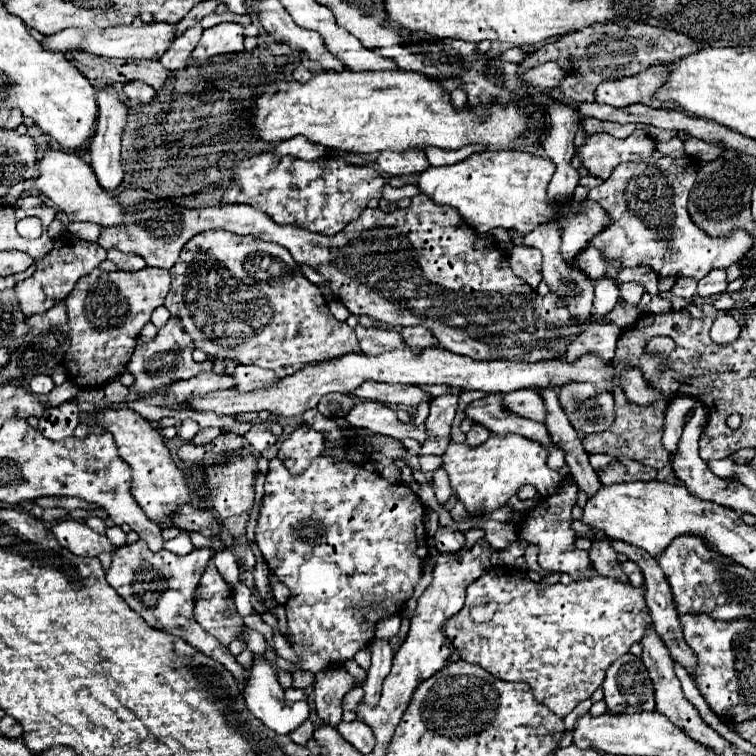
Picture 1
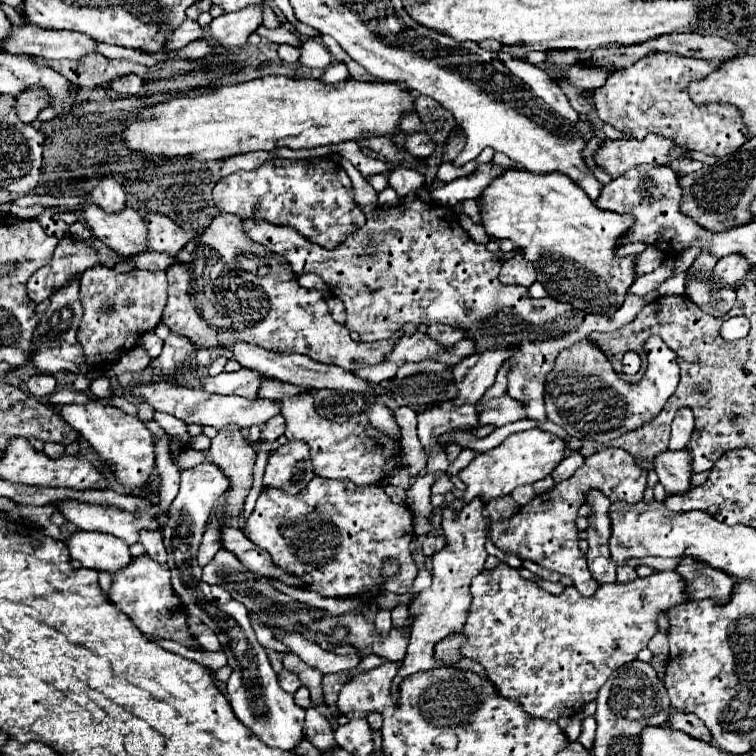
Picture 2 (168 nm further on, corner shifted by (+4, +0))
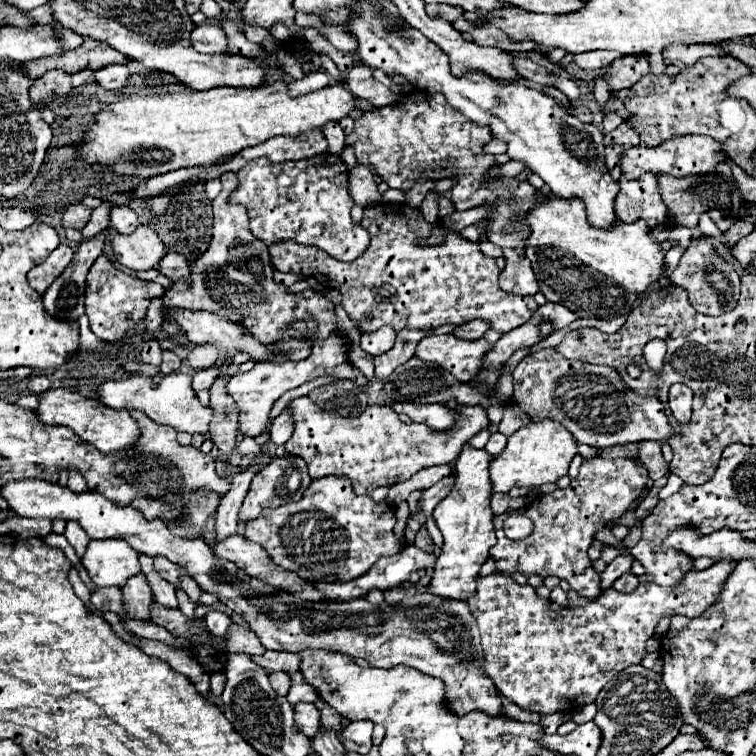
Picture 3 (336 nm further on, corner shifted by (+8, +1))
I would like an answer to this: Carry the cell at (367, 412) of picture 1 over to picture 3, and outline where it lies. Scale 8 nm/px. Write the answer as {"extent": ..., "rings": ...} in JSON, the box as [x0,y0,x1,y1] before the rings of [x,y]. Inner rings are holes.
{"extent":[486,433,507,457],"rings":[[[494,433],[494,435],[490,437],[490,441],[486,443],[486,451],[496,457],[496,455],[499,455],[504,450],[506,443],[507,437],[504,437],[502,433]]]}

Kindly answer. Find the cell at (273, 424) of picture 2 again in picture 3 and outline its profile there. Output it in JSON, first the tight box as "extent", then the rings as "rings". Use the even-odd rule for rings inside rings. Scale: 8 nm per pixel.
{"extent":[270,409,294,445],"rings":[[[284,409],[270,425],[270,437],[276,445],[286,445],[286,441],[292,437],[294,433],[294,419],[290,409]]]}

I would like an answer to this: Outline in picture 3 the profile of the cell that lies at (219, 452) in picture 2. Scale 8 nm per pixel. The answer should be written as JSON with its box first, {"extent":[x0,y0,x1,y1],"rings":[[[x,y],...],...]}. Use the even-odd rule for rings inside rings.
{"extent":[210,371,238,455],"rings":[[[222,371],[210,387],[210,405],[214,409],[210,435],[220,455],[230,455],[238,443],[238,407],[234,405],[230,393],[226,393],[226,383],[230,381],[230,377],[232,375],[228,371]]]}

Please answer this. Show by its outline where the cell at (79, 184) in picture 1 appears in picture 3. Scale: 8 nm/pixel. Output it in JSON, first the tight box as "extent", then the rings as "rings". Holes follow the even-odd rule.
{"extent":[112,225,168,271],"rings":[[[140,225],[132,235],[112,231],[112,247],[118,261],[132,271],[156,269],[168,253],[156,231],[148,225]]]}

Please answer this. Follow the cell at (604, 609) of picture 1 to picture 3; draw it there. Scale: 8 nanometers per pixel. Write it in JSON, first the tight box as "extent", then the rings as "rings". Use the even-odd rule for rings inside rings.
{"extent":[468,561,734,714],"rings":[[[718,561],[704,571],[690,571],[684,581],[674,587],[660,587],[644,581],[634,593],[618,593],[616,589],[606,589],[598,599],[592,601],[568,591],[570,607],[556,607],[556,611],[552,611],[552,603],[548,599],[536,595],[536,589],[532,585],[518,585],[512,577],[500,573],[480,577],[476,595],[470,597],[468,605],[478,621],[482,635],[486,657],[484,671],[494,679],[496,689],[520,709],[536,713],[556,713],[565,711],[570,701],[572,714],[584,705],[594,703],[602,687],[614,675],[642,661],[642,657],[646,655],[644,645],[654,635],[654,629],[662,617],[702,615],[720,597],[722,585],[726,583],[726,577],[730,577],[734,567],[734,561]]]}

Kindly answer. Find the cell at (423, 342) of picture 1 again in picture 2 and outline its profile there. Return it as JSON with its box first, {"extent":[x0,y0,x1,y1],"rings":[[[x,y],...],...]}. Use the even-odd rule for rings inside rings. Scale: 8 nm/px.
{"extent":[426,324,466,346],"rings":[[[430,324],[426,334],[428,334],[430,338],[434,338],[434,342],[438,342],[438,344],[442,344],[442,346],[452,346],[452,344],[456,344],[458,340],[466,338],[466,332],[464,332],[464,330],[458,330],[458,328],[446,326],[446,324]]]}

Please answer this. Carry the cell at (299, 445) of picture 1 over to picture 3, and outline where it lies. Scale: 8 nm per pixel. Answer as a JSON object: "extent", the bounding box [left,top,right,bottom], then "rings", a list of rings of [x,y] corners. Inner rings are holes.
{"extent":[240,455,310,523],"rings":[[[286,455],[286,457],[274,457],[272,463],[264,465],[262,471],[258,471],[258,475],[252,479],[250,491],[244,499],[244,505],[240,509],[240,521],[248,523],[254,517],[258,517],[258,513],[266,507],[276,509],[278,505],[286,505],[290,501],[300,501],[302,493],[308,489],[310,485],[310,475],[306,469],[306,461],[302,457],[294,457],[294,455]]]}

